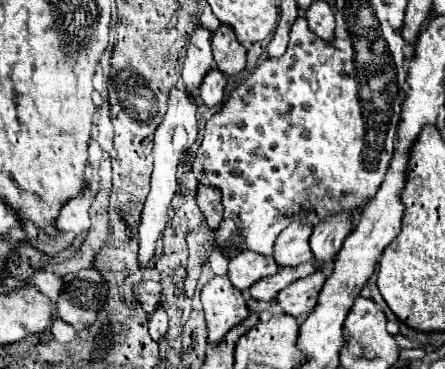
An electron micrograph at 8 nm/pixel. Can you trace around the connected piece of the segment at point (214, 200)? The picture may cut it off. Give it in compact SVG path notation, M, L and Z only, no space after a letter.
M198 186L198 206L210 228L218 228L222 222L222 200L214 186Z

